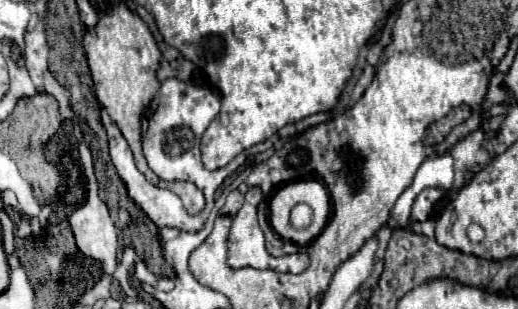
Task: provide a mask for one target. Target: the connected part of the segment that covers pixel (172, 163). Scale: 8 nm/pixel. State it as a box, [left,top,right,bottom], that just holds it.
[143,78,233,232]

